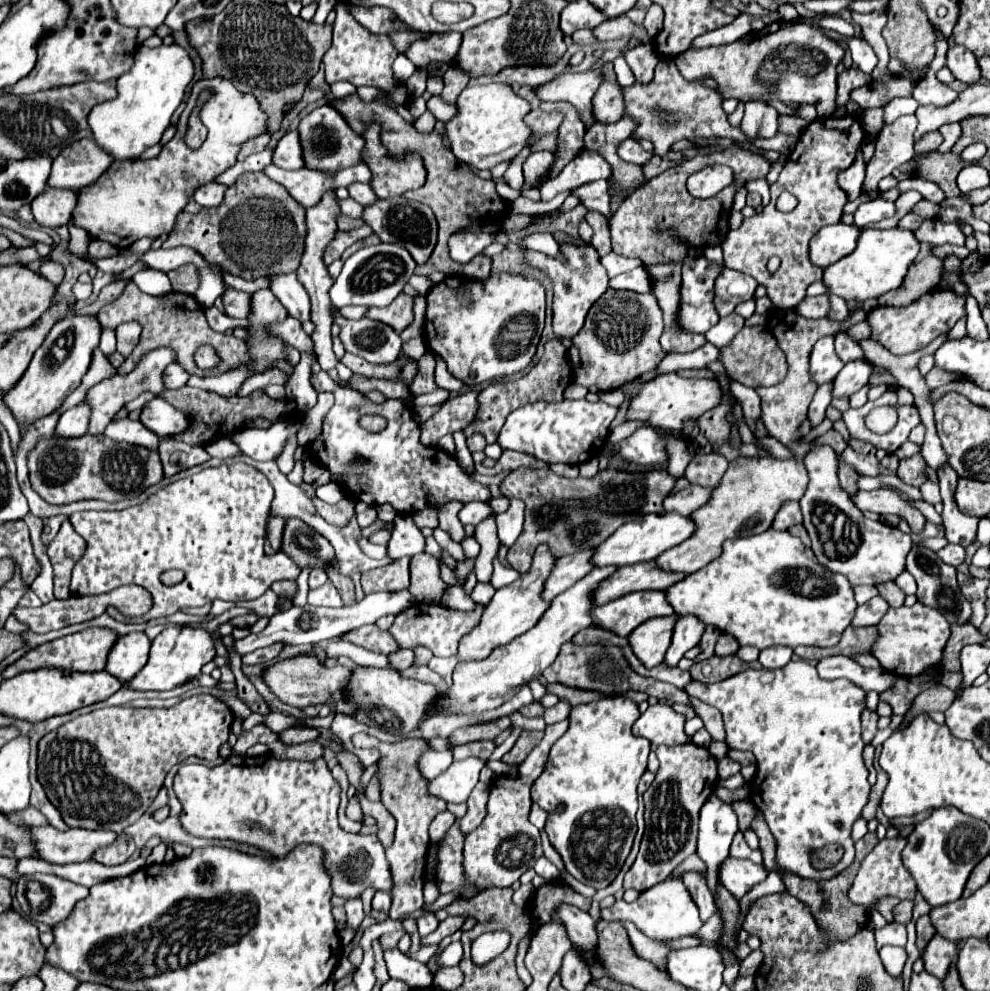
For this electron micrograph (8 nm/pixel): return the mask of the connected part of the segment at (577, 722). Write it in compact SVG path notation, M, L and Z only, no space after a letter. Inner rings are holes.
M624 695L604 697L572 707L568 715L568 731L552 745L546 769L532 785L532 801L548 813L544 831L548 833L552 847L556 847L556 851L560 853L566 871L574 879L588 883L596 889L604 889L616 879L632 849L632 841L636 835L636 787L642 773L646 771L646 759L650 751L648 739L632 735L632 725L638 717L638 705ZM560 805L564 805L562 811L558 811Z

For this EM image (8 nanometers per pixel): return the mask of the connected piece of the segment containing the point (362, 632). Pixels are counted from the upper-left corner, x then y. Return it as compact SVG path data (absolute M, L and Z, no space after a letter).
M368 625L368 627L360 627L358 631L350 631L348 635L344 635L344 641L350 641L368 651L384 653L384 655L390 655L400 649L396 639L390 635L390 631L382 631L376 625Z

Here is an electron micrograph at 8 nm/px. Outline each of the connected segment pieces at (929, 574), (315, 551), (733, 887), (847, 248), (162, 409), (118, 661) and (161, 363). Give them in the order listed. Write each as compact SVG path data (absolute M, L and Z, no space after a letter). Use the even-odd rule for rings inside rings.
M914 545L912 551L908 553L908 559L906 559L906 569L914 575L916 583L918 583L918 601L928 605L928 607L934 607L936 611L940 611L950 625L954 623L970 623L972 619L972 607L968 603L968 599L960 593L958 589L958 581L956 581L956 569L950 567L950 565L944 565L942 559L936 557L936 553L932 549L926 549L926 547L918 547Z
M294 517L288 519L284 525L280 551L286 553L290 559L296 559L300 567L322 567L324 563L328 563L328 559L334 559L330 541L308 527L304 521Z
M728 857L720 865L718 871L720 883L736 897L742 899L756 883L762 883L768 877L768 869L764 865L756 865L746 859Z
M836 223L836 225L826 225L818 231L818 235L812 237L810 243L810 259L812 263L822 263L818 267L828 267L836 263L838 259L846 257L848 253L854 251L856 241L860 235L860 227L856 225L846 225L846 223Z
M154 397L144 405L140 421L158 437L172 437L190 429L186 415L160 397Z
M128 633L118 637L106 663L106 671L128 683L148 661L150 639L146 633Z
M160 347L160 349L154 349L154 351L148 351L140 363L128 373L128 375L112 375L104 381L100 381L98 385L94 385L88 395L86 395L86 401L88 405L92 407L92 417L90 417L90 429L88 433L90 435L102 435L104 427L112 421L112 417L132 399L136 399L138 395L142 395L144 391L152 391L154 395L160 395L162 391L166 391L164 387L164 381L162 381L162 373L164 369L176 359L176 353L170 349L170 347Z

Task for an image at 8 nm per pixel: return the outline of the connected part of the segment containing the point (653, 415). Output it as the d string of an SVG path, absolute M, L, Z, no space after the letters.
M676 373L660 375L644 385L638 397L630 401L628 419L648 419L648 423L656 423L656 427L682 431L686 421L694 421L706 411L718 407L722 401L722 391L716 379L684 379Z

